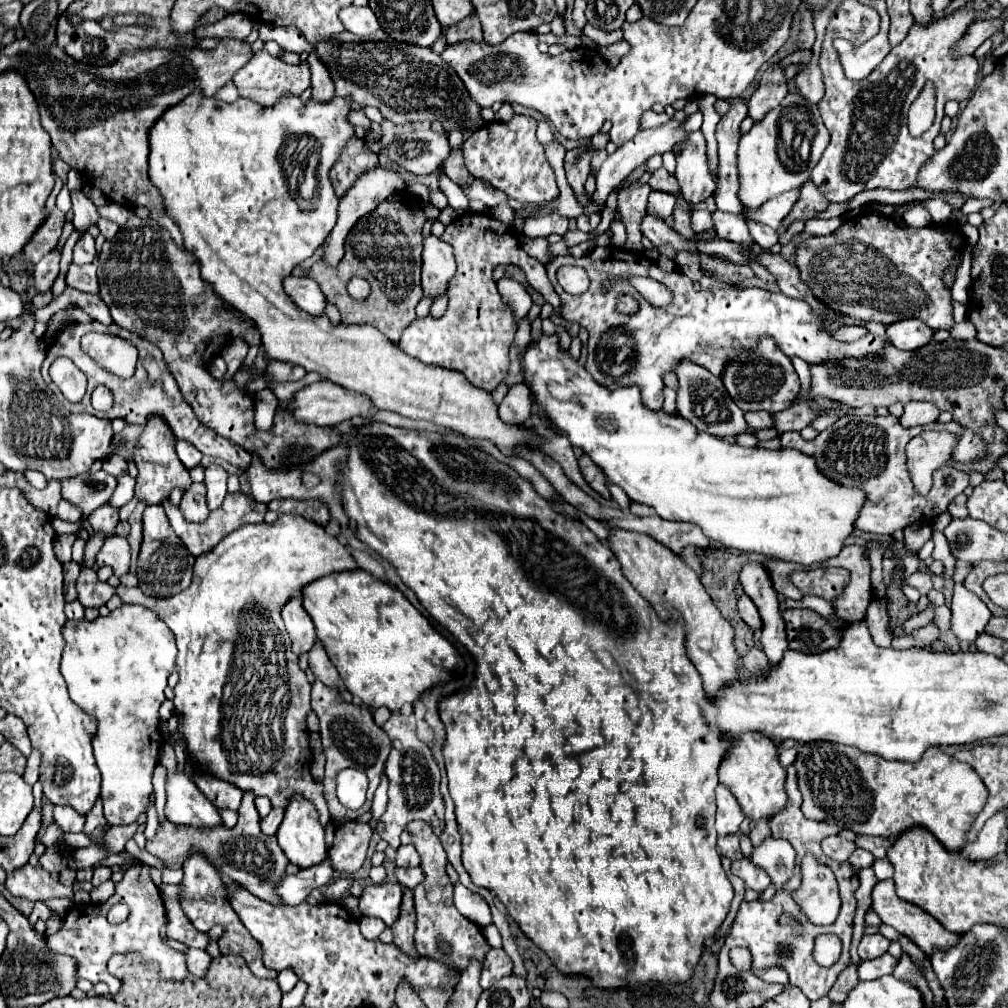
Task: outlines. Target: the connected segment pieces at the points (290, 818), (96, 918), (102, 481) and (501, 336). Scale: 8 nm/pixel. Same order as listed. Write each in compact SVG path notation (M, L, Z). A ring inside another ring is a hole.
M291 798L277 840L287 860L299 868L311 868L327 858L325 830L319 814L305 798Z
M135 864L125 872L123 880L117 884L115 894L107 902L99 906L75 904L67 912L61 928L53 936L47 936L47 944L57 954L69 954L77 958L79 978L91 980L93 984L105 982L113 996L119 992L119 980L107 972L107 960L113 954L123 954L123 952L133 952L133 950L141 952L145 958L153 958L159 962L163 978L173 980L173 978L185 978L189 974L187 964L185 964L185 954L179 950L173 950L161 940L159 928L163 926L163 922L165 922L165 906L161 902L159 888L153 884L149 876L149 866ZM117 902L127 904L131 908L131 914L123 924L113 926L107 922L107 910L109 910L109 904L117 904Z
M99 470L95 474L79 474L75 478L63 478L61 486L63 498L73 506L81 508L81 522L89 526L87 522L89 514L111 498L117 480L111 474Z
M463 214L457 216L443 232L443 242L453 246L457 272L449 284L447 296L449 306L443 318L421 318L415 320L401 336L401 350L417 358L427 366L443 366L447 370L461 372L477 388L493 392L507 376L509 368L509 346L511 346L517 324L513 312L501 302L497 284L493 280L493 270L497 266L517 266L525 272L529 284L549 302L553 308L559 308L559 296L553 290L553 284L547 278L547 270L535 258L529 258L513 228L487 216L487 214Z

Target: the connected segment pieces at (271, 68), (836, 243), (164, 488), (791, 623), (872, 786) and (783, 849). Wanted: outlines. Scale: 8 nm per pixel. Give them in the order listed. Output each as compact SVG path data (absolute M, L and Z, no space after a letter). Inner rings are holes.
M261 50L241 70L235 72L233 84L237 86L237 90L239 90L239 94L243 98L249 98L249 100L253 100L253 102L257 102L261 106L273 106L283 96L287 96L287 94L299 96L299 94L303 94L311 86L309 62L303 60L299 66L291 66L291 64L281 62L277 56L269 54L267 50Z
M859 214L847 220L837 232L829 236L813 236L803 240L795 248L795 266L799 268L801 280L807 282L813 296L821 300L829 310L851 316L853 320L875 320L883 326L905 318L921 318L933 330L949 330L953 322L951 290L943 282L943 272L949 266L959 266L959 252L965 246L965 236L957 220L943 224L953 226L923 226L923 228L901 228L891 216L881 214Z
M157 414L147 416L145 428L133 448L133 460L135 460L137 472L139 472L137 484L135 484L135 496L139 500L143 500L145 504L159 504L163 498L167 498L171 494L171 490L175 486L181 486L183 490L187 490L191 486L191 476L175 452L175 436L173 436L169 424L165 422L165 418L157 416Z
M783 610L789 648L805 654L831 650L839 644L841 632L813 610Z
M813 742L799 746L795 768L803 794L801 810L807 818L883 838L897 838L905 830L921 826L949 852L961 852L967 846L967 832L989 794L969 764L955 760L941 748L927 750L921 762L899 762L883 760L851 746Z
M765 838L759 846L753 848L751 862L755 866L761 866L771 876L771 882L779 888L793 874L795 850L791 850L791 844L787 840Z

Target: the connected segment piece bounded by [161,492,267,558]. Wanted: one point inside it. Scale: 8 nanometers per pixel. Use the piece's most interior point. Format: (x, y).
(238, 509)

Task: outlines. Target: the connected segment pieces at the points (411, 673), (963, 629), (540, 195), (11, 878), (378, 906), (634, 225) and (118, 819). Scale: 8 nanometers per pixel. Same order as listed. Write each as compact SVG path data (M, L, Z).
M365 570L337 572L305 586L303 608L311 616L317 638L323 642L345 688L371 708L387 706L391 712L399 712L403 704L413 704L433 686L449 682L457 664L463 664L463 658L451 642L447 642L397 588L375 580Z
M955 584L955 594L951 602L951 632L965 642L975 642L979 634L983 634L991 612L973 596L963 584Z
M515 114L509 122L485 122L463 144L465 166L469 174L473 178L489 182L497 190L505 192L509 198L519 200L523 204L541 204L555 200L559 196L557 178L545 158L545 150L539 144L535 130L537 120L519 114Z
M25 864L9 872L5 880L5 888L13 896L27 898L27 900L47 900L57 896L73 898L73 886L63 886L41 866L31 866L31 864Z
M383 882L381 886L367 886L359 898L363 916L381 918L389 928L399 918L403 886L399 882Z
M635 182L629 188L621 190L619 198L617 198L617 212L621 214L621 218L623 218L621 222L625 224L625 230L627 230L625 248L631 254L643 254L641 234L639 234L639 222L641 222L641 218L645 214L649 192L651 192L649 186L639 186Z
M123 604L117 610L111 610L107 616L99 616L93 622L87 620L69 620L63 628L65 650L61 658L61 674L67 682L69 696L79 704L87 714L93 714L99 722L99 734L93 740L93 750L97 766L101 770L101 800L105 808L105 818L109 826L127 826L133 824L139 814L145 812L149 796L153 794L153 768L159 760L159 706L165 700L167 678L175 666L177 646L175 636L169 626L143 606Z

